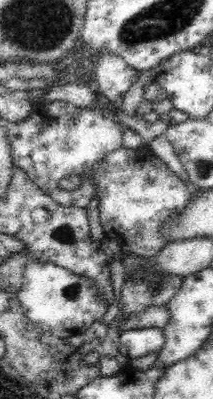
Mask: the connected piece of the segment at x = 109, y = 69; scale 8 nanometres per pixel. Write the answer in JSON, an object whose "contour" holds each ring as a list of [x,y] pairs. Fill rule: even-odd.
{"contour":[[[104,55],[97,63],[96,93],[105,104],[108,102],[120,110],[123,97],[139,75],[139,71],[131,68],[121,56]]]}

